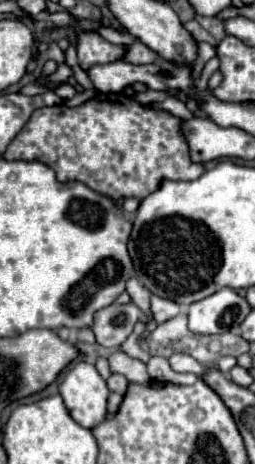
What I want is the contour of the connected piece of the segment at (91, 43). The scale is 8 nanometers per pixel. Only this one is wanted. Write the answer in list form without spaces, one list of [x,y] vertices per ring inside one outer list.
[[[82,33],[76,49],[78,49],[78,61],[82,69],[88,69],[94,63],[116,61],[126,51],[124,45],[112,45],[106,39],[102,39],[98,33]]]

